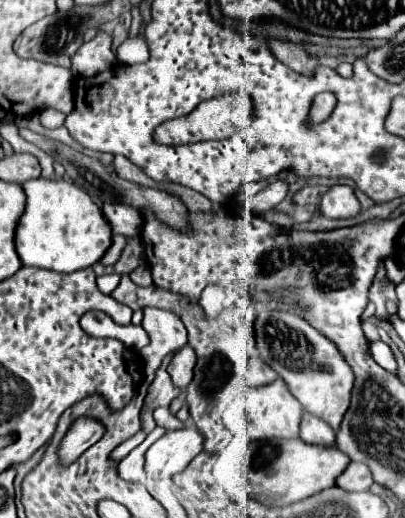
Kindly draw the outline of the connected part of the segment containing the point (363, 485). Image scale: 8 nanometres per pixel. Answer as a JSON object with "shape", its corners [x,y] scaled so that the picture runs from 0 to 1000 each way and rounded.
{"shape":[[[867,894],[832,921],[832,940],[852,948],[906,948],[916,936],[921,936],[921,921],[901,894]]]}

